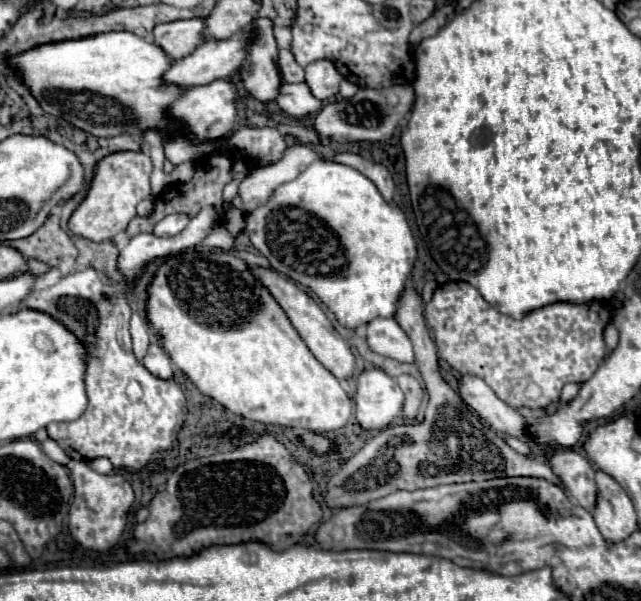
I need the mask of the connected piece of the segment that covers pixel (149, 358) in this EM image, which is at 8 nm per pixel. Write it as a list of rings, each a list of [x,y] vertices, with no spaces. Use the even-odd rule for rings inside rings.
[[[156,341],[148,347],[148,351],[146,351],[144,359],[142,359],[142,365],[150,373],[154,373],[156,377],[172,379],[172,361],[170,361],[170,357],[166,355],[166,351]]]

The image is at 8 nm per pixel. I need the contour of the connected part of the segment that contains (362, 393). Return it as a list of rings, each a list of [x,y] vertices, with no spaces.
[[[370,369],[358,377],[354,401],[356,421],[362,429],[374,431],[386,429],[402,413],[404,393],[382,369]]]

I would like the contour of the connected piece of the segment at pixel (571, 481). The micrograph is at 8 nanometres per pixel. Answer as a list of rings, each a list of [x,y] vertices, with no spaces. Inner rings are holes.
[[[556,449],[548,463],[552,465],[554,473],[558,473],[570,497],[586,511],[592,511],[596,507],[598,487],[594,479],[596,471],[588,463],[588,459],[574,449]]]

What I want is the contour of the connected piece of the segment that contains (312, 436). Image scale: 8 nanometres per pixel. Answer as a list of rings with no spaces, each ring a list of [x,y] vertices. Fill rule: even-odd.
[[[304,433],[304,445],[316,453],[326,453],[326,449],[330,447],[330,441],[316,433]]]

